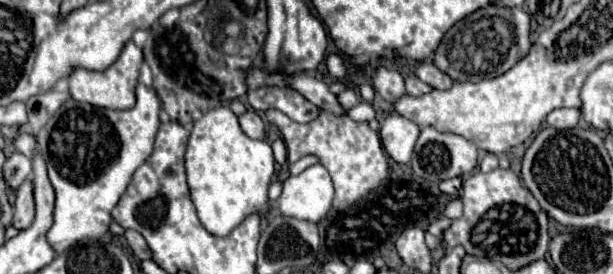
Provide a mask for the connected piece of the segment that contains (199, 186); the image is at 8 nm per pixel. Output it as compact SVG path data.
M218 107L208 111L202 119L198 119L192 127L188 147L186 147L186 177L192 201L198 211L198 219L206 227L208 233L226 237L232 233L234 227L244 221L244 217L250 217L254 213L268 215L270 201L268 201L268 185L274 175L274 157L272 147L266 141L250 139L238 125L238 117L228 107Z

